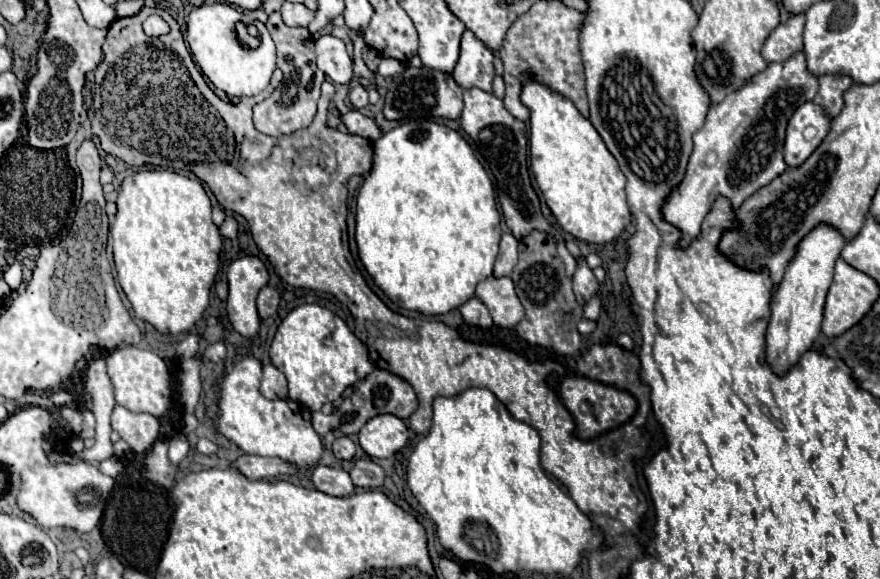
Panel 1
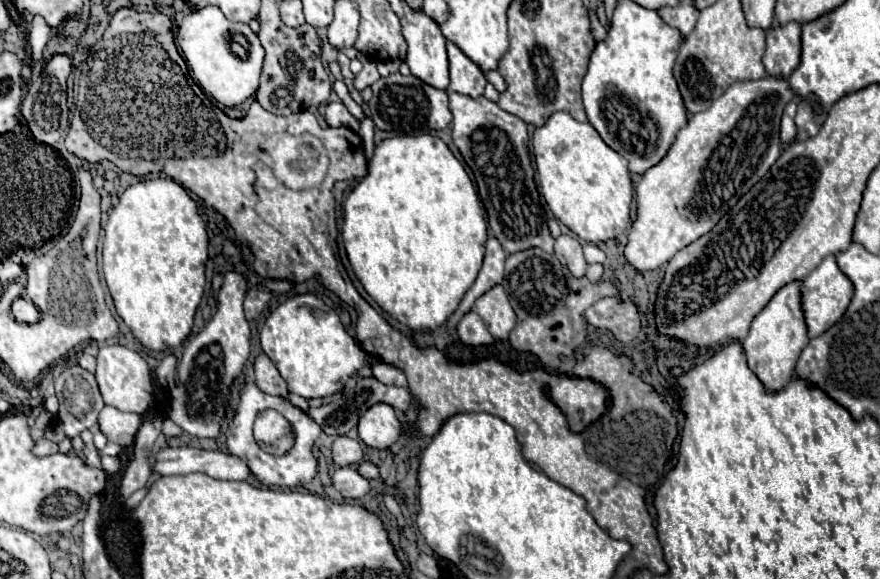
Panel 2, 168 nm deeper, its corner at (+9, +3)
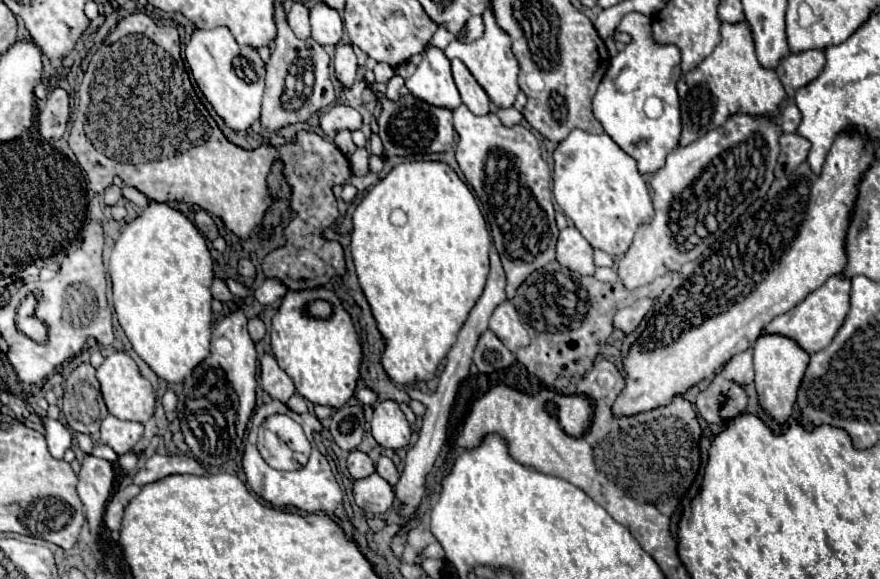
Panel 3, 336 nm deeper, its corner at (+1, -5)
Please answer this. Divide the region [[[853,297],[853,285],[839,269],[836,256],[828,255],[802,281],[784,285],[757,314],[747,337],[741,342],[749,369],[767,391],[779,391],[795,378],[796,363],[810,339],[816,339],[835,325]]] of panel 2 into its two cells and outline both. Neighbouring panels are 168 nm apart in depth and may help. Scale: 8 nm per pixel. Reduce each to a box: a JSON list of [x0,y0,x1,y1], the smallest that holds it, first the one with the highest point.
[[800,255,853,339],[741,282,810,391]]

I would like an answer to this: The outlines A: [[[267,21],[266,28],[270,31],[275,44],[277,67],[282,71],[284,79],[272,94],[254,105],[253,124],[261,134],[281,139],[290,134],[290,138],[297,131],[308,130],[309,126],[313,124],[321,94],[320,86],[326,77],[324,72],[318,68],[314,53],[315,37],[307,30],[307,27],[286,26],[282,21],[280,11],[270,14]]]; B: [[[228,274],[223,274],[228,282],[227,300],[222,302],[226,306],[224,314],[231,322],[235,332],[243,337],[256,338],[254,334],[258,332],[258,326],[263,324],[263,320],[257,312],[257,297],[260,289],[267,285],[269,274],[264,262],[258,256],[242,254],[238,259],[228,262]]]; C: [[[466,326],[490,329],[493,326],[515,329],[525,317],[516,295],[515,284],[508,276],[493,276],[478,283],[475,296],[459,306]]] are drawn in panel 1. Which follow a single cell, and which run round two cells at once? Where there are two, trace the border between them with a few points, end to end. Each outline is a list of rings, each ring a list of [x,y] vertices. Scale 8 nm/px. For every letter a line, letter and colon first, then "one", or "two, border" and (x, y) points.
A: one
B: one
C: two, border (475, 294), (487, 309), (494, 325)

